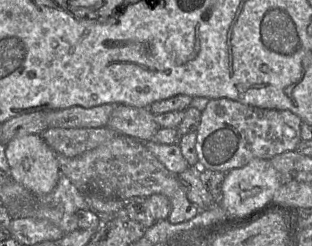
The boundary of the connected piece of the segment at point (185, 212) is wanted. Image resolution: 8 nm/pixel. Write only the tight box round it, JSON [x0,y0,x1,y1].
[56,135,200,224]

